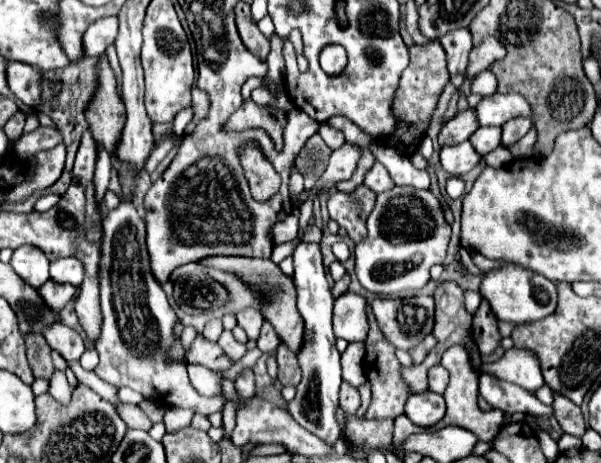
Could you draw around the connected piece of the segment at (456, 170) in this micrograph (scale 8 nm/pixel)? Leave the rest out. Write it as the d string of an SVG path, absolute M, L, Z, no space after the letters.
M470 142L458 146L444 146L440 150L440 166L452 176L462 176L470 172L478 164L478 160L480 156Z

